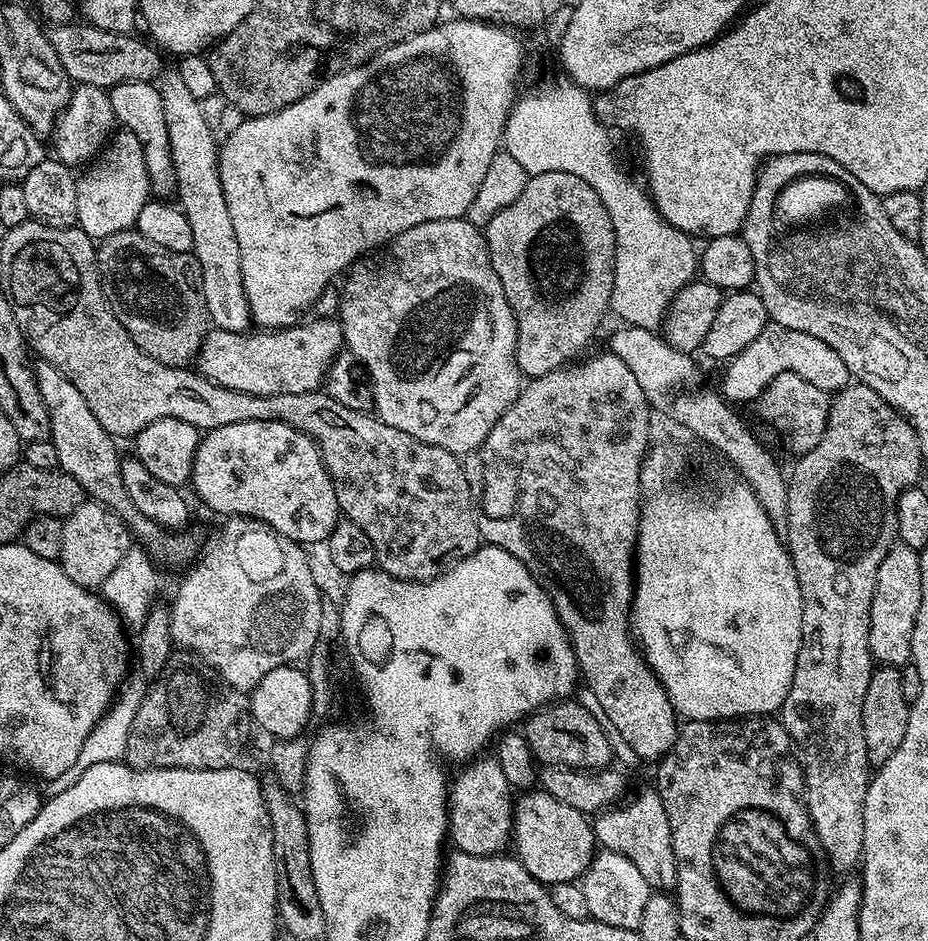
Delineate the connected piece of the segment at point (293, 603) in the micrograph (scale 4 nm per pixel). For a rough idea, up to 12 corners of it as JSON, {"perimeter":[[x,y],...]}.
{"perimeter":[[229,516],[170,604],[172,639],[252,689],[315,646],[307,551]]}

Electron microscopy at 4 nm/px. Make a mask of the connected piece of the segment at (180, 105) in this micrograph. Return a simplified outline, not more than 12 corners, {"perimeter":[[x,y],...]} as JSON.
{"perimeter":[[186,82],[158,87],[208,319],[254,321],[216,140]]}

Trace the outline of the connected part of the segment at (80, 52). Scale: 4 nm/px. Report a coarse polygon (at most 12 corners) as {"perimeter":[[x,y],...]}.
{"perimeter":[[53,24],[58,62],[77,85],[152,82],[161,53],[136,34]]}

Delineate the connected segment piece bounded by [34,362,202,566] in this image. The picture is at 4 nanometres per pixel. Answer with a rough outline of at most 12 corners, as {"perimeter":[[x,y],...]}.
{"perimeter":[[35,365],[59,471],[145,552],[191,565],[201,541],[150,522],[122,486],[117,441],[74,382]]}

